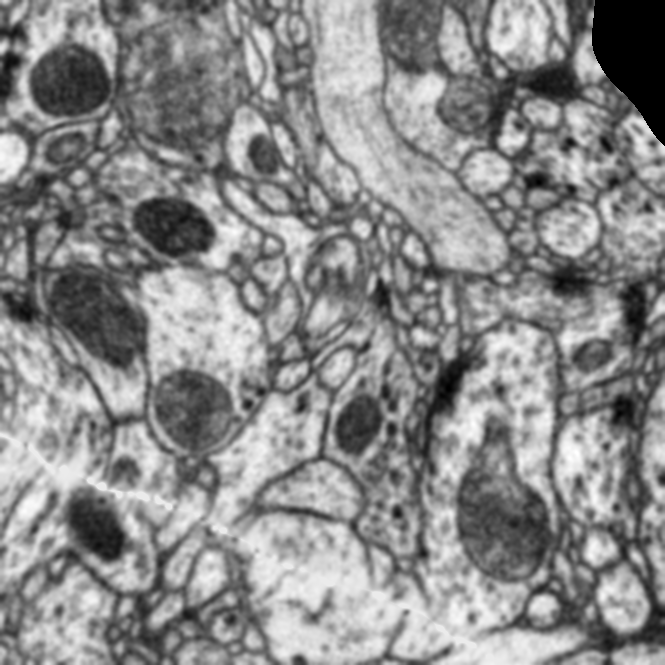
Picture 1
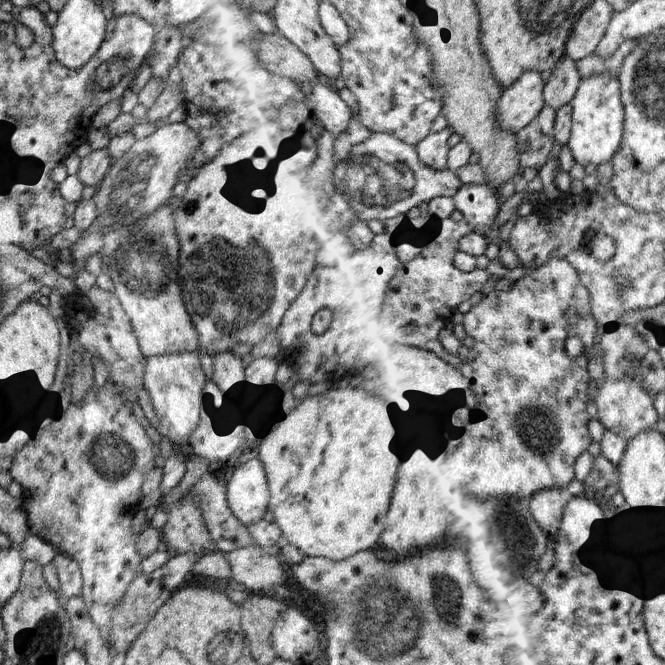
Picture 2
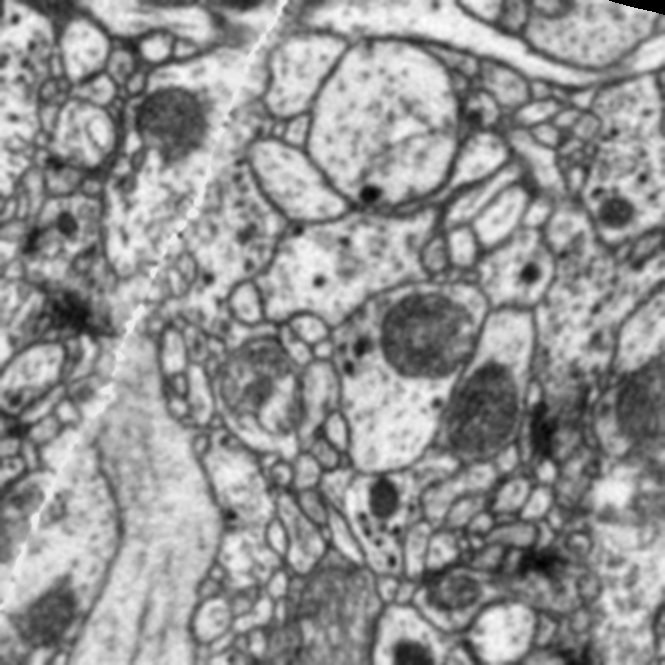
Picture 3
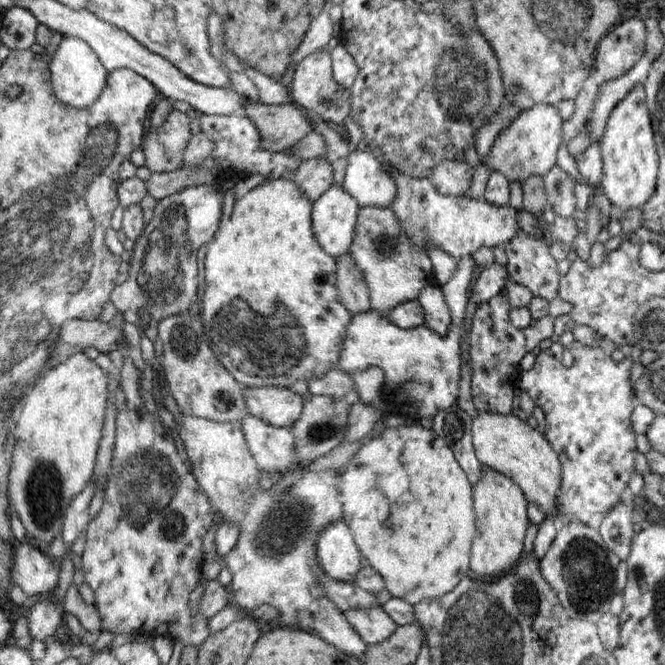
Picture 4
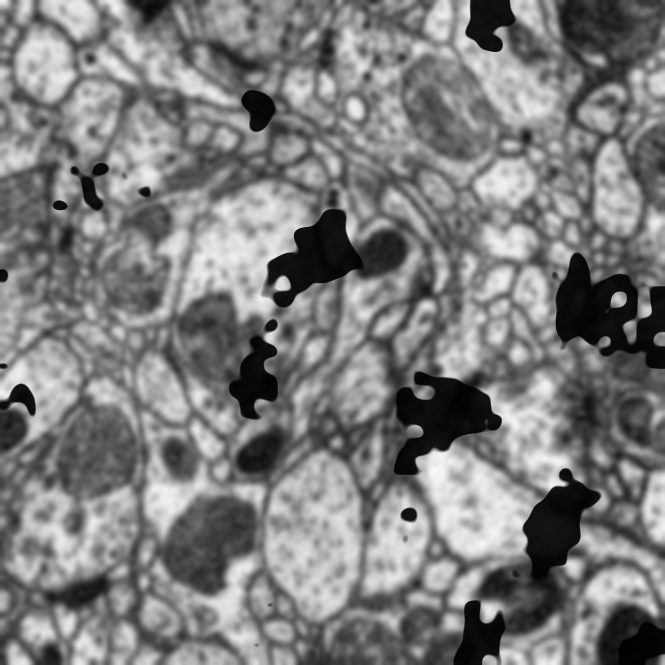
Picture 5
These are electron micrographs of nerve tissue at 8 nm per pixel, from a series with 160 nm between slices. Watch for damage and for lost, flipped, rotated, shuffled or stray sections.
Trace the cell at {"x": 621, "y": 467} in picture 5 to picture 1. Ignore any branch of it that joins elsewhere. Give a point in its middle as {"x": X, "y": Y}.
{"x": 591, "y": 459}

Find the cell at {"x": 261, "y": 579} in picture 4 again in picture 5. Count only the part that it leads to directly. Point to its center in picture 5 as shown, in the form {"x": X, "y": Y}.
{"x": 211, "y": 533}

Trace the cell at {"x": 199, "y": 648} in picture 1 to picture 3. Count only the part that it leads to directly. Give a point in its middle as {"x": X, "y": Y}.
{"x": 507, "y": 86}

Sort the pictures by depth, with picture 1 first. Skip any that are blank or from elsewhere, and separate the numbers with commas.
1, 3, 2, 4, 5

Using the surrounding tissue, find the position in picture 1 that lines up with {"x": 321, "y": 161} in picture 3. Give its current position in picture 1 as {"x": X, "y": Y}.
{"x": 330, "y": 525}

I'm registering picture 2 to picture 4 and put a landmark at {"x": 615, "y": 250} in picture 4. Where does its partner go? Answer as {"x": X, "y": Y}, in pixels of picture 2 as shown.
{"x": 572, "y": 200}

